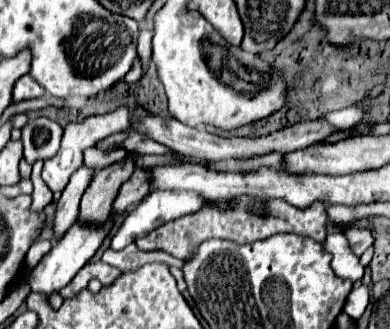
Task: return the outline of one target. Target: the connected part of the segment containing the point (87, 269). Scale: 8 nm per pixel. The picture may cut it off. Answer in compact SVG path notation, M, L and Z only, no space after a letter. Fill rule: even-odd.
M88 263L76 273L76 277L64 289L60 289L60 295L64 299L68 299L72 295L78 295L82 289L88 287L88 283L92 279L98 279L102 285L112 285L116 281L116 277L120 277L120 275L122 273L116 267L110 267L106 263Z

